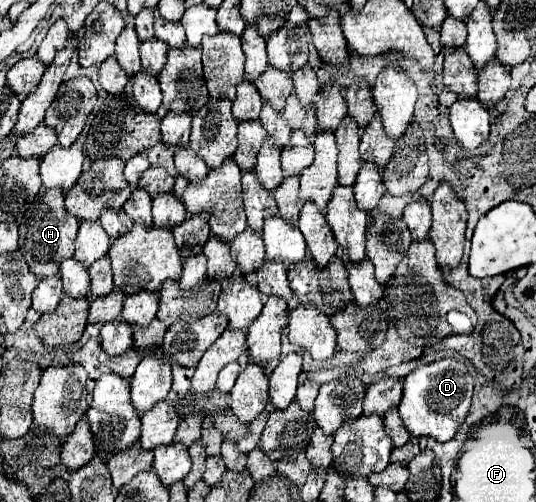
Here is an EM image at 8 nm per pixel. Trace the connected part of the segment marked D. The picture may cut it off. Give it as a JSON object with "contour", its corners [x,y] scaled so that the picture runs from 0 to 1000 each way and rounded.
{"contour":[[[826,711],[826,715],[815,715],[808,723],[782,727],[774,739],[767,739],[756,751],[752,791],[748,791],[748,803],[744,803],[744,827],[752,835],[752,847],[759,851],[759,859],[771,871],[797,867],[797,871],[808,871],[808,875],[830,882],[830,878],[845,875],[856,847],[871,831],[875,811],[879,811],[879,787],[882,787],[882,751],[879,751],[871,727],[864,719],[849,719],[849,711]]]}

